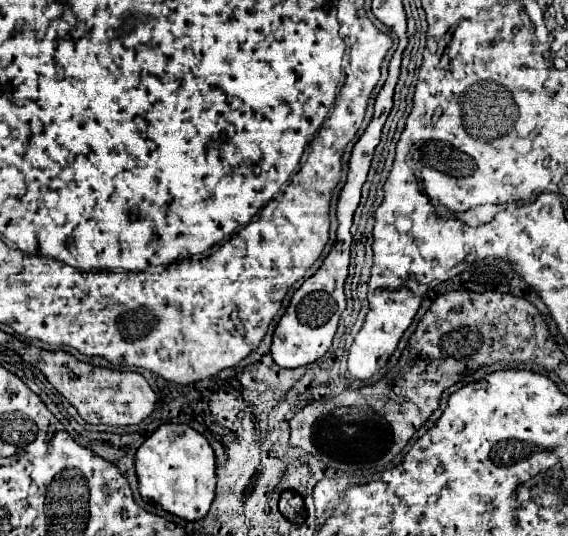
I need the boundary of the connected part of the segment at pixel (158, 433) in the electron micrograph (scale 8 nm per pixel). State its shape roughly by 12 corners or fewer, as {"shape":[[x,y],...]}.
{"shape":[[187,424],[137,450],[139,492],[201,520],[215,498],[215,452]]}

